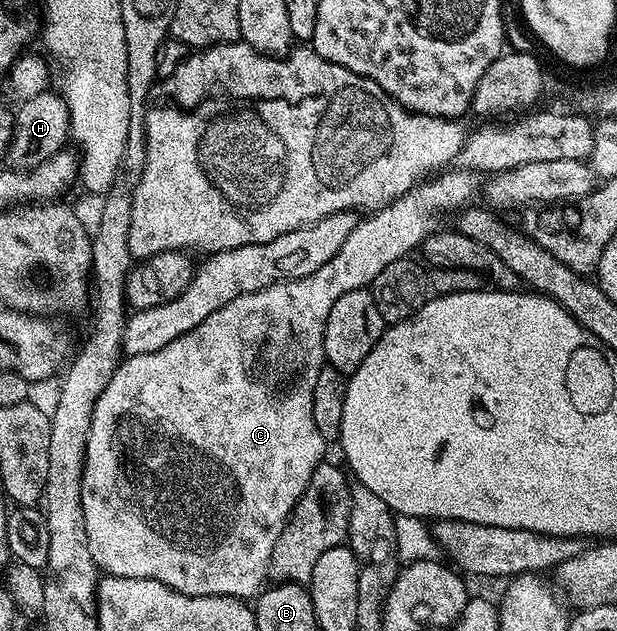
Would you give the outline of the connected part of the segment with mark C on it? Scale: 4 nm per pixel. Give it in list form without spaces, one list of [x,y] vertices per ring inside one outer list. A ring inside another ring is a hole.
[[[460,167],[450,168],[432,179],[422,180],[402,197],[396,197],[390,205],[384,205],[372,215],[366,216],[369,217],[366,221],[358,220],[351,235],[347,235],[347,240],[343,242],[343,247],[339,247],[339,251],[335,251],[335,255],[331,255],[331,259],[323,263],[319,271],[300,277],[297,281],[280,281],[255,293],[239,295],[231,303],[219,307],[219,311],[203,319],[199,327],[167,343],[167,347],[151,351],[151,355],[135,355],[121,361],[111,383],[107,383],[107,387],[95,403],[93,426],[85,444],[85,463],[81,467],[83,523],[91,555],[102,574],[158,581],[168,589],[174,589],[176,593],[188,597],[253,599],[260,594],[269,577],[271,551],[275,547],[275,539],[279,539],[285,521],[291,515],[297,500],[303,495],[315,467],[322,464],[324,457],[321,456],[327,449],[323,435],[319,435],[319,430],[315,427],[315,415],[311,415],[311,391],[315,387],[315,379],[319,379],[319,371],[326,364],[325,328],[327,315],[331,315],[331,307],[335,307],[335,299],[339,299],[339,295],[347,295],[347,291],[372,286],[373,280],[379,275],[379,271],[383,271],[383,267],[387,267],[387,263],[395,263],[401,257],[409,257],[412,249],[413,252],[420,250],[421,245],[438,228],[437,209],[441,213],[453,215],[472,206],[475,201],[473,196],[477,193],[477,181],[478,174]]]

